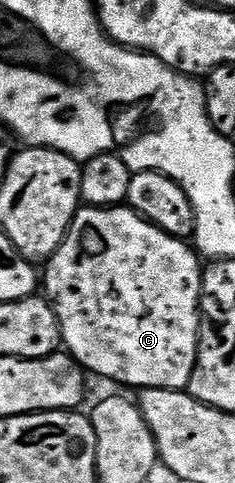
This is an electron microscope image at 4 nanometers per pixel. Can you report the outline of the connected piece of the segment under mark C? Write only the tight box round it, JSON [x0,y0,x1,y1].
[42,206,202,392]

